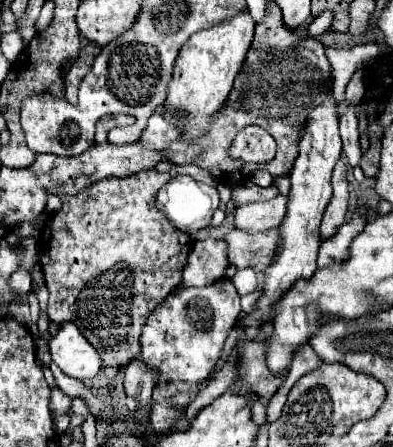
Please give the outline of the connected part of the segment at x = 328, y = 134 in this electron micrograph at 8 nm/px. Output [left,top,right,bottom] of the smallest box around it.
[242,87,342,339]

